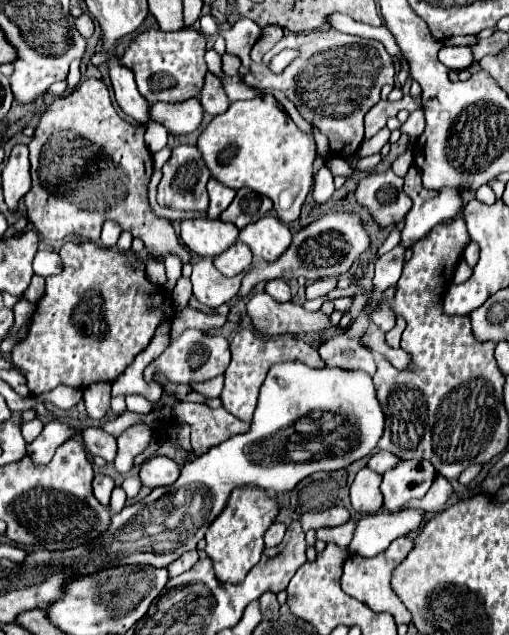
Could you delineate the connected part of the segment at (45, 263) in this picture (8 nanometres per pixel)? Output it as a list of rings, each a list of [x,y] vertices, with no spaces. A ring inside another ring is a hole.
[[[39,251],[33,259],[33,271],[41,277],[51,277],[62,271],[62,263],[55,251]]]

